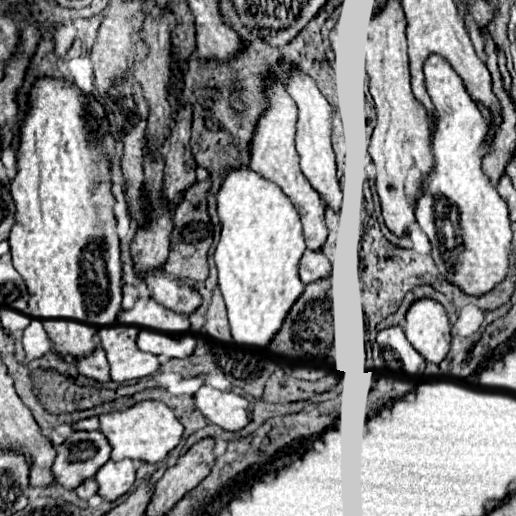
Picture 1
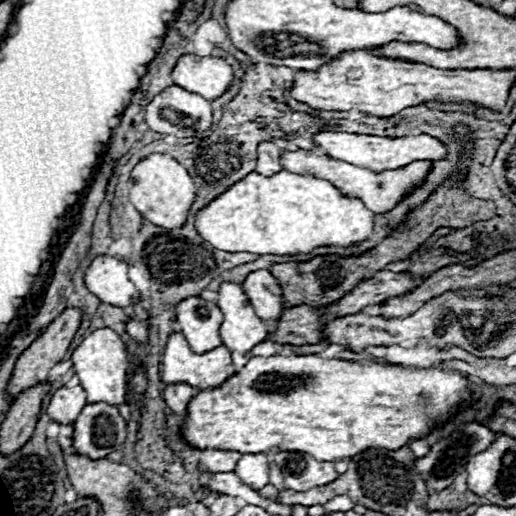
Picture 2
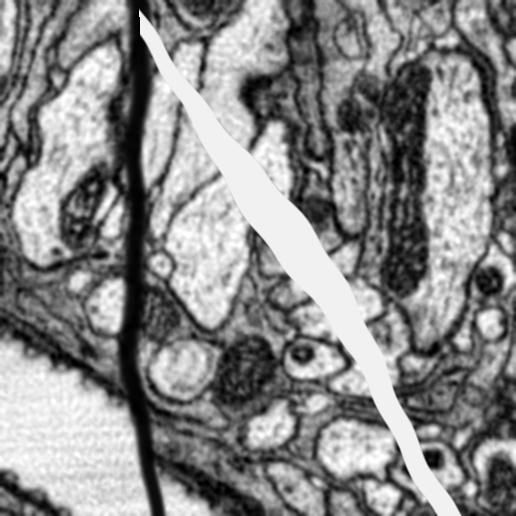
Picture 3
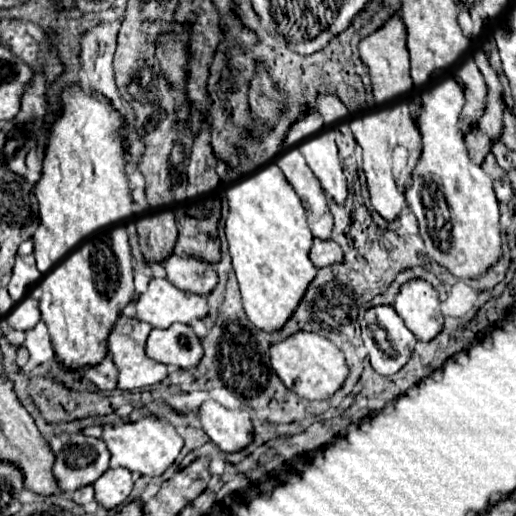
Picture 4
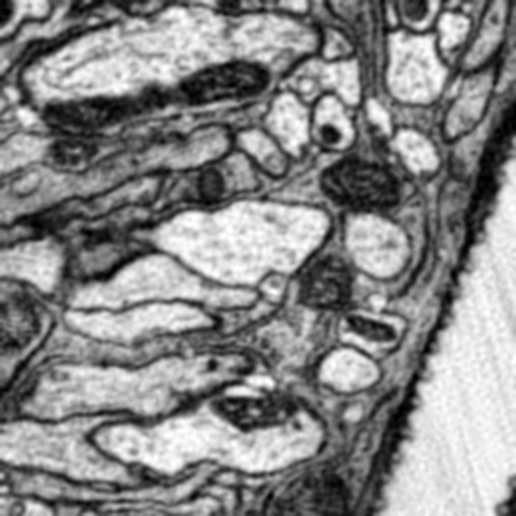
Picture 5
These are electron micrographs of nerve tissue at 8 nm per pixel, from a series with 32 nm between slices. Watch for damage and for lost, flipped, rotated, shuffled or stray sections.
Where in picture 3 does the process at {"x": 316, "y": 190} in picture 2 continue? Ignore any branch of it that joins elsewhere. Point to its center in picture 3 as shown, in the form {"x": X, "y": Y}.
{"x": 209, "y": 242}

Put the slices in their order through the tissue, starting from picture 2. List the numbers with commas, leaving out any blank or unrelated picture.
2, 4, 1, 5, 3

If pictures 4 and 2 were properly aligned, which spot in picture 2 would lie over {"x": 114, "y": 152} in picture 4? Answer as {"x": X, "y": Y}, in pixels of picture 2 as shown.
{"x": 422, "y": 368}

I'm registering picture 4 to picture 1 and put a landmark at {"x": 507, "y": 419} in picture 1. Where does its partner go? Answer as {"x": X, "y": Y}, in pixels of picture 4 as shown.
{"x": 488, "y": 432}

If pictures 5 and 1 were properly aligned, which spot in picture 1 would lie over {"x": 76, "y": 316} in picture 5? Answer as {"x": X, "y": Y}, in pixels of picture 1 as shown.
{"x": 284, "y": 64}

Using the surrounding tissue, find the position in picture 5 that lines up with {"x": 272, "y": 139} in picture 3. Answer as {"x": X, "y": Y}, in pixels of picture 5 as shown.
{"x": 145, "y": 234}

